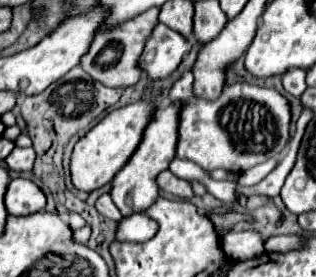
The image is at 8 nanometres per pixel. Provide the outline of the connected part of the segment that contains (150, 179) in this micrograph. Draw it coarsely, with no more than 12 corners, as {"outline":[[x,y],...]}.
{"outline":[[179,104],[159,108],[143,142],[113,178],[121,216],[159,196],[157,174],[175,156]]}

